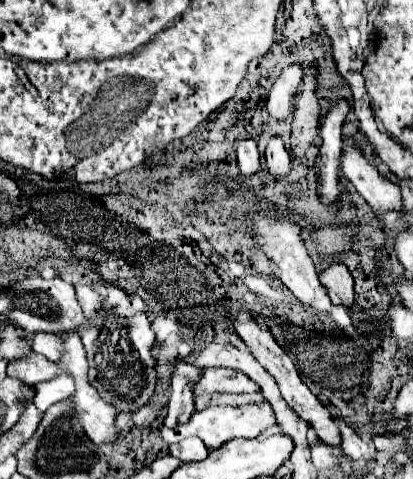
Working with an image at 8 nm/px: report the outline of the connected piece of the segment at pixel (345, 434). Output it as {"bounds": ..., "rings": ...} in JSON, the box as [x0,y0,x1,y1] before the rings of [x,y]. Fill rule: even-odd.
{"bounds":[336,420,372,462],"rings":[[[336,420],[336,424],[342,430],[342,452],[346,456],[350,456],[352,460],[366,460],[366,462],[370,462],[372,460],[370,446],[348,424],[344,424],[342,420]]]}

